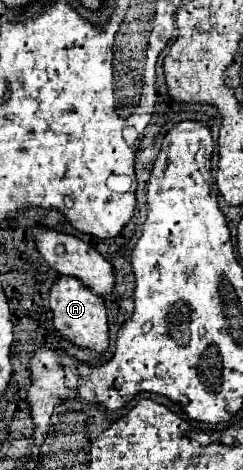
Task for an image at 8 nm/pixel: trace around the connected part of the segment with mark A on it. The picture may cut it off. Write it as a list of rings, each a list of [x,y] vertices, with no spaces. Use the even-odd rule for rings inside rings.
[[[59,276],[59,280],[55,280],[49,298],[51,298],[53,324],[55,324],[55,330],[61,334],[61,338],[69,340],[79,348],[91,348],[97,354],[107,352],[109,328],[107,328],[107,310],[105,310],[103,298],[95,296],[79,280],[67,278],[67,276]]]

